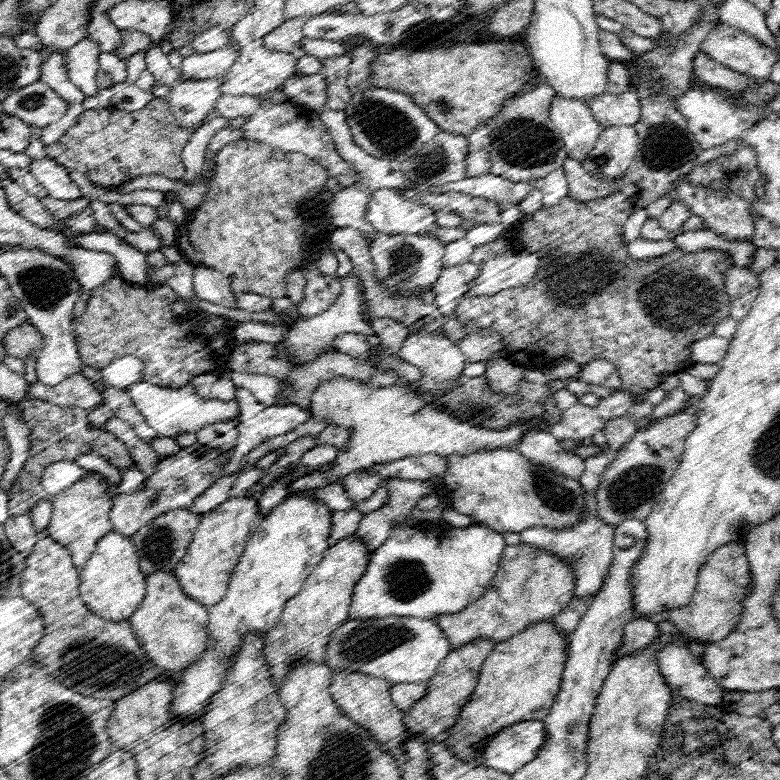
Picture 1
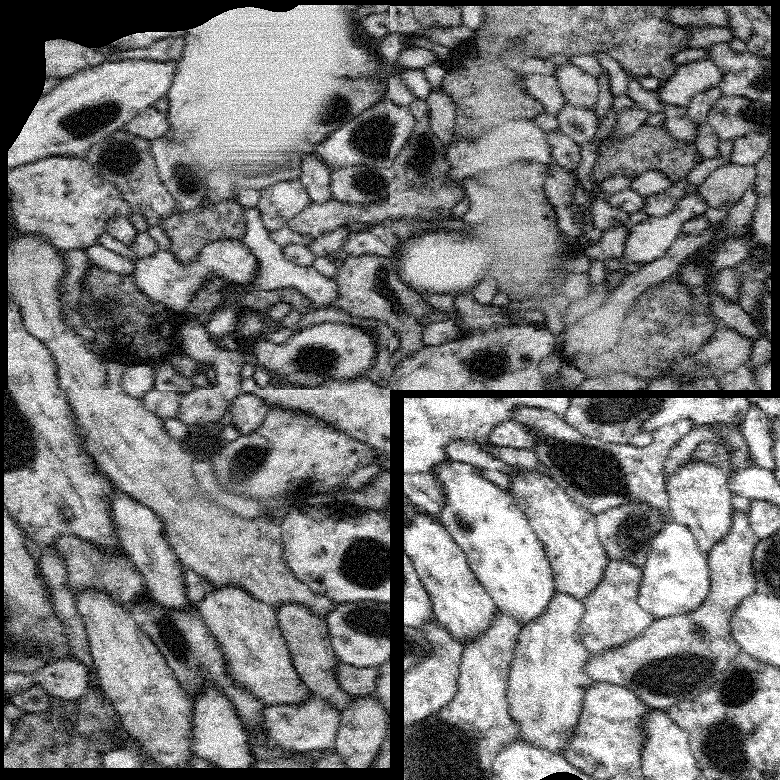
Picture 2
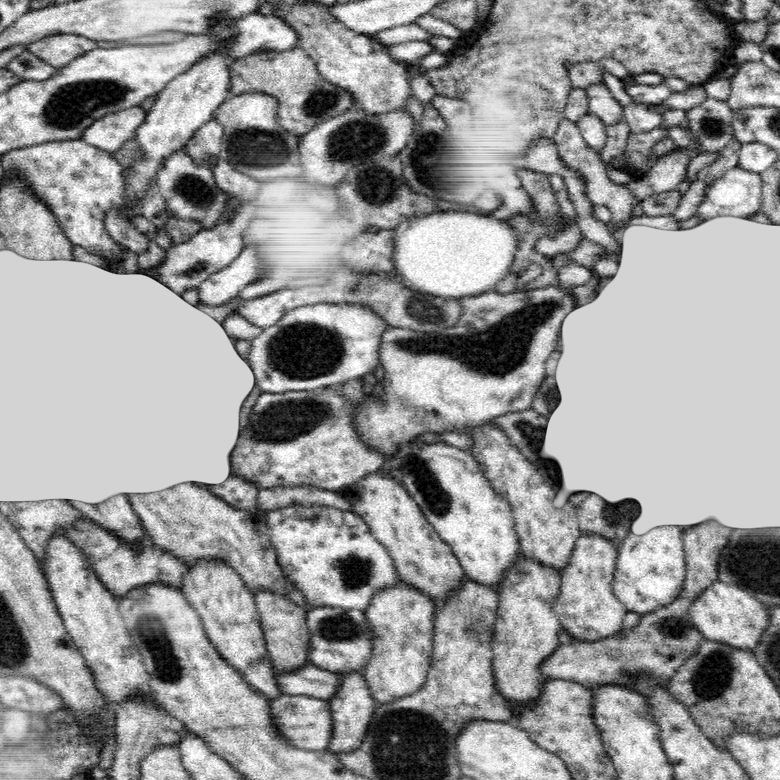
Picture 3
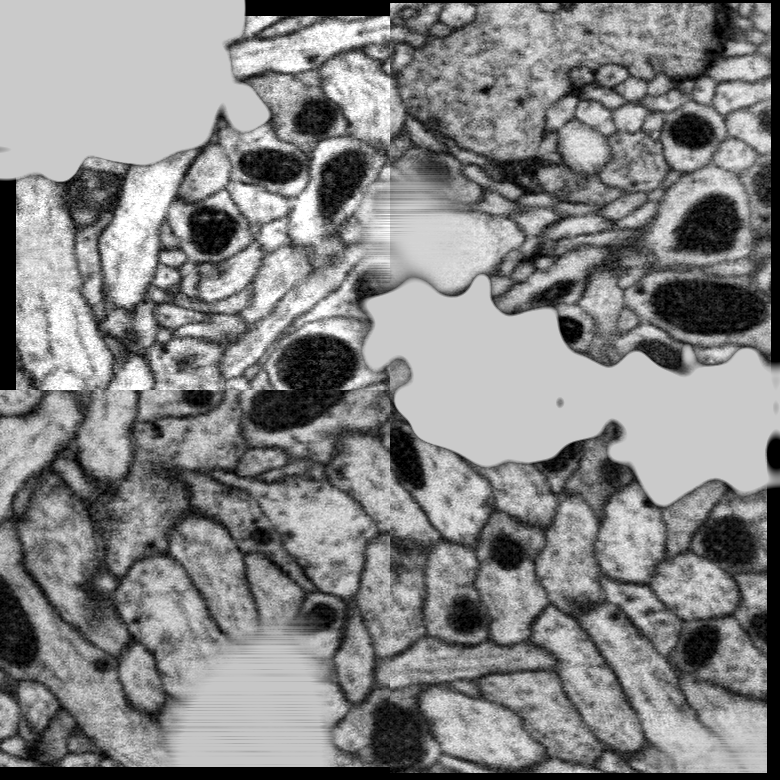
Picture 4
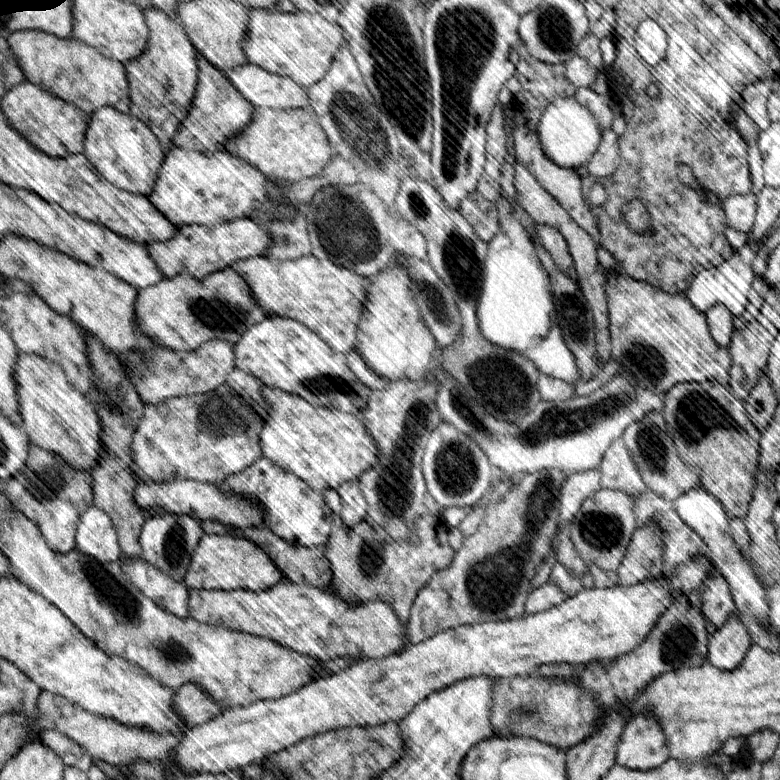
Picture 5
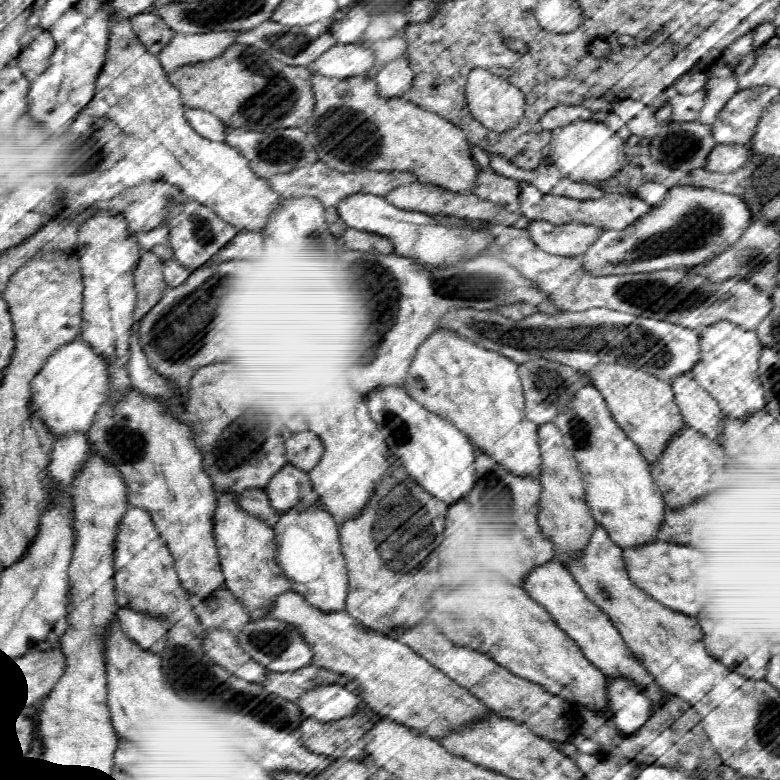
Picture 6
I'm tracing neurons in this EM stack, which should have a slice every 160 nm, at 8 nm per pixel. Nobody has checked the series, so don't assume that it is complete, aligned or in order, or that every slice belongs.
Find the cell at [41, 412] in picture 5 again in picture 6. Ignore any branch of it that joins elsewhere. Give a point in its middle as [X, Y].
[394, 681]

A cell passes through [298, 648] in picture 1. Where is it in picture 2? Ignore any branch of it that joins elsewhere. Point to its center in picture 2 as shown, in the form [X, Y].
[461, 605]

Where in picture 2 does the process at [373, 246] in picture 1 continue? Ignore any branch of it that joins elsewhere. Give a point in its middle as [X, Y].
[380, 288]

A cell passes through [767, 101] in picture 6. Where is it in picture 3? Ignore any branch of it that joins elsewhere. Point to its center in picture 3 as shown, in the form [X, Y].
[754, 85]

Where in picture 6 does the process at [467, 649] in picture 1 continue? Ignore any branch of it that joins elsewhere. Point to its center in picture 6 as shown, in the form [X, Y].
[247, 551]

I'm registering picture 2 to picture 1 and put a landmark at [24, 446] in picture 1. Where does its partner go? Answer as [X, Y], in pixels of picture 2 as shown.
[768, 454]

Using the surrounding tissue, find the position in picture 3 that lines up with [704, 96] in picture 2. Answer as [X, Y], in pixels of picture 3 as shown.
[719, 97]

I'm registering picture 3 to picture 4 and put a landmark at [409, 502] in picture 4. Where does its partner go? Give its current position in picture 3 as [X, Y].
[419, 511]

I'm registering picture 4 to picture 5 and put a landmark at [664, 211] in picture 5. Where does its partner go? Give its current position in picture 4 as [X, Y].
[482, 80]

